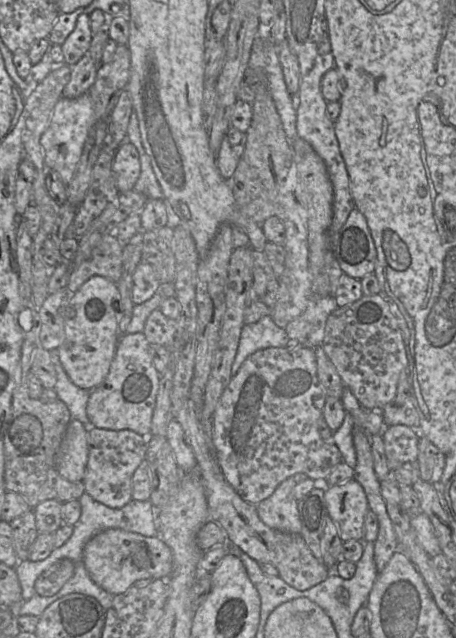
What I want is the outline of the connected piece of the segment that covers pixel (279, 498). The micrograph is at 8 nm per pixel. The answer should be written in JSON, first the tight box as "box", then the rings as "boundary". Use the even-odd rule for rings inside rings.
{"box":[256,477,301,533],"boundary":[[[293,477],[285,479],[269,497],[256,505],[258,517],[265,525],[288,533],[301,532],[297,500],[292,495],[295,485]]]}

